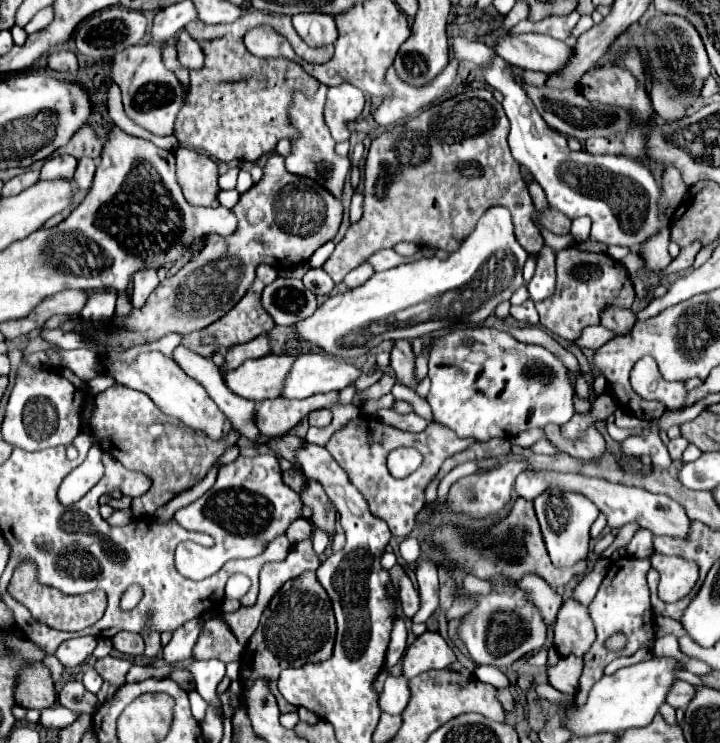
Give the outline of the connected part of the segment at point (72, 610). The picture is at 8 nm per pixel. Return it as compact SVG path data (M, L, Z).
M32 566L20 568L12 576L12 580L8 584L8 594L14 596L18 602L22 602L38 622L42 622L50 628L58 628L58 630L82 630L86 626L92 626L98 618L103 616L107 607L107 595L100 590L86 592L80 596L66 596L66 594L60 594L58 590L54 590L50 586L40 584L36 580L36 572Z

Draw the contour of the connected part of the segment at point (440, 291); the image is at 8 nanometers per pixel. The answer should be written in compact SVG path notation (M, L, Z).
M504 206L484 212L474 232L446 260L426 256L410 264L376 272L362 286L332 294L316 308L316 312L296 324L294 334L302 342L312 342L324 354L352 360L372 352L382 340L418 338L426 332L452 328L460 322L486 320L496 304L510 300L512 292L522 284L522 268L528 252L514 236L514 224Z

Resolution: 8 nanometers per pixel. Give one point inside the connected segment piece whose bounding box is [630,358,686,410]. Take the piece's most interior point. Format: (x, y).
(646, 380)

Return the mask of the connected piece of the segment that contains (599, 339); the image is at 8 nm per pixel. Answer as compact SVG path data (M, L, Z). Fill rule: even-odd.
M588 326L588 330L584 330L584 334L580 336L580 340L576 340L574 344L580 346L580 348L598 350L610 338L614 338L614 334L610 330L606 330L604 326Z

